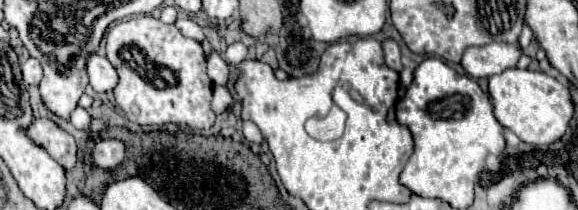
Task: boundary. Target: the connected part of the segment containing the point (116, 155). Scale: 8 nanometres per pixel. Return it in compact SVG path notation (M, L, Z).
M108 138L108 140L98 140L92 150L92 164L102 166L106 170L120 166L124 160L124 144L120 140Z

